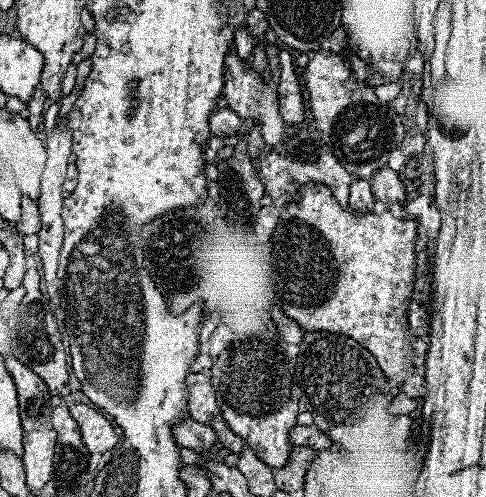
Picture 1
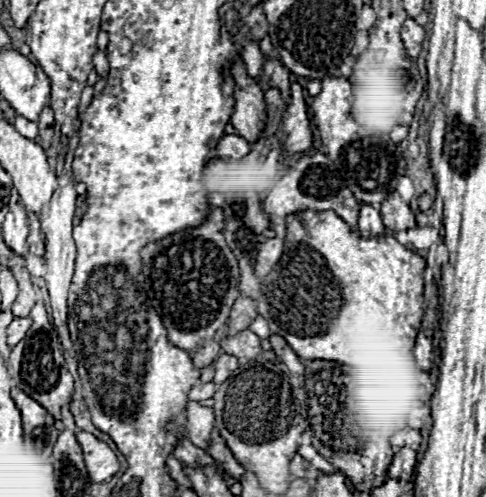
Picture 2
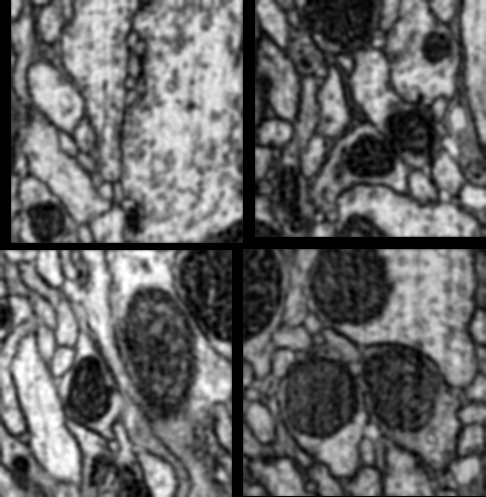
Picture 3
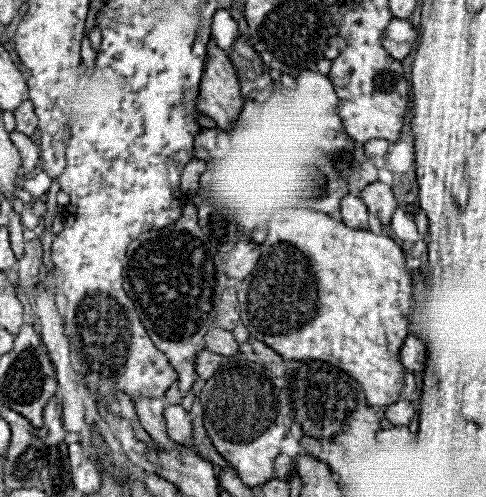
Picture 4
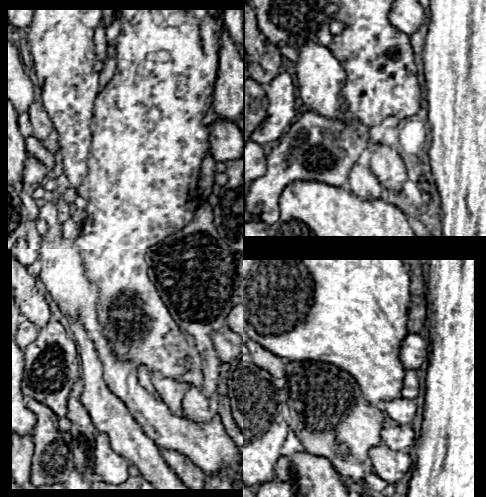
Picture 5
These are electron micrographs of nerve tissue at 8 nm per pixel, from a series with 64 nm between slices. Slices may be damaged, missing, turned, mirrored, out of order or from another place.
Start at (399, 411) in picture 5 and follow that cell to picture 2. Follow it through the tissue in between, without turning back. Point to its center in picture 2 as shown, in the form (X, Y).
(419, 414)

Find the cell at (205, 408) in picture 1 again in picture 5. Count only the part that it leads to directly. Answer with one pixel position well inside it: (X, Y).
(196, 406)

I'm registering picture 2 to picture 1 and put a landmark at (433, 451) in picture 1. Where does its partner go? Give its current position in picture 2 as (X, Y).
(438, 486)

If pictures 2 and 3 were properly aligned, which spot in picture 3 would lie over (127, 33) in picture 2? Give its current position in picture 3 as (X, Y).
(159, 42)

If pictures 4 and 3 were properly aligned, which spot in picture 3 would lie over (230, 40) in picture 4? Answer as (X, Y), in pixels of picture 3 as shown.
(277, 22)

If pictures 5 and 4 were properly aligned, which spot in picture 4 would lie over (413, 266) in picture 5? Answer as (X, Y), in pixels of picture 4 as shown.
(413, 267)

